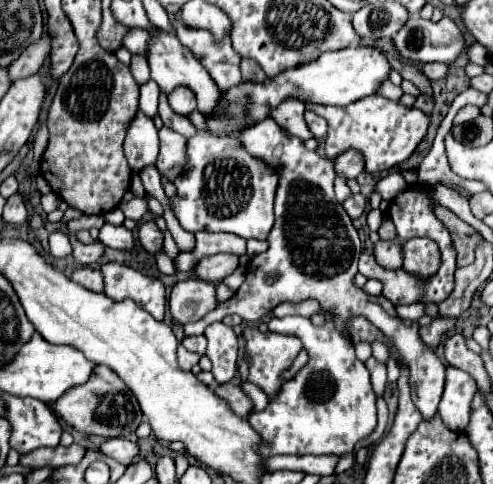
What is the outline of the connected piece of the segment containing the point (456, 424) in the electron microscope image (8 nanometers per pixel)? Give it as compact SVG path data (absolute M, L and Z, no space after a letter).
M447 367L447 385L439 403L439 415L451 431L463 431L469 425L475 393L477 383L467 371Z

